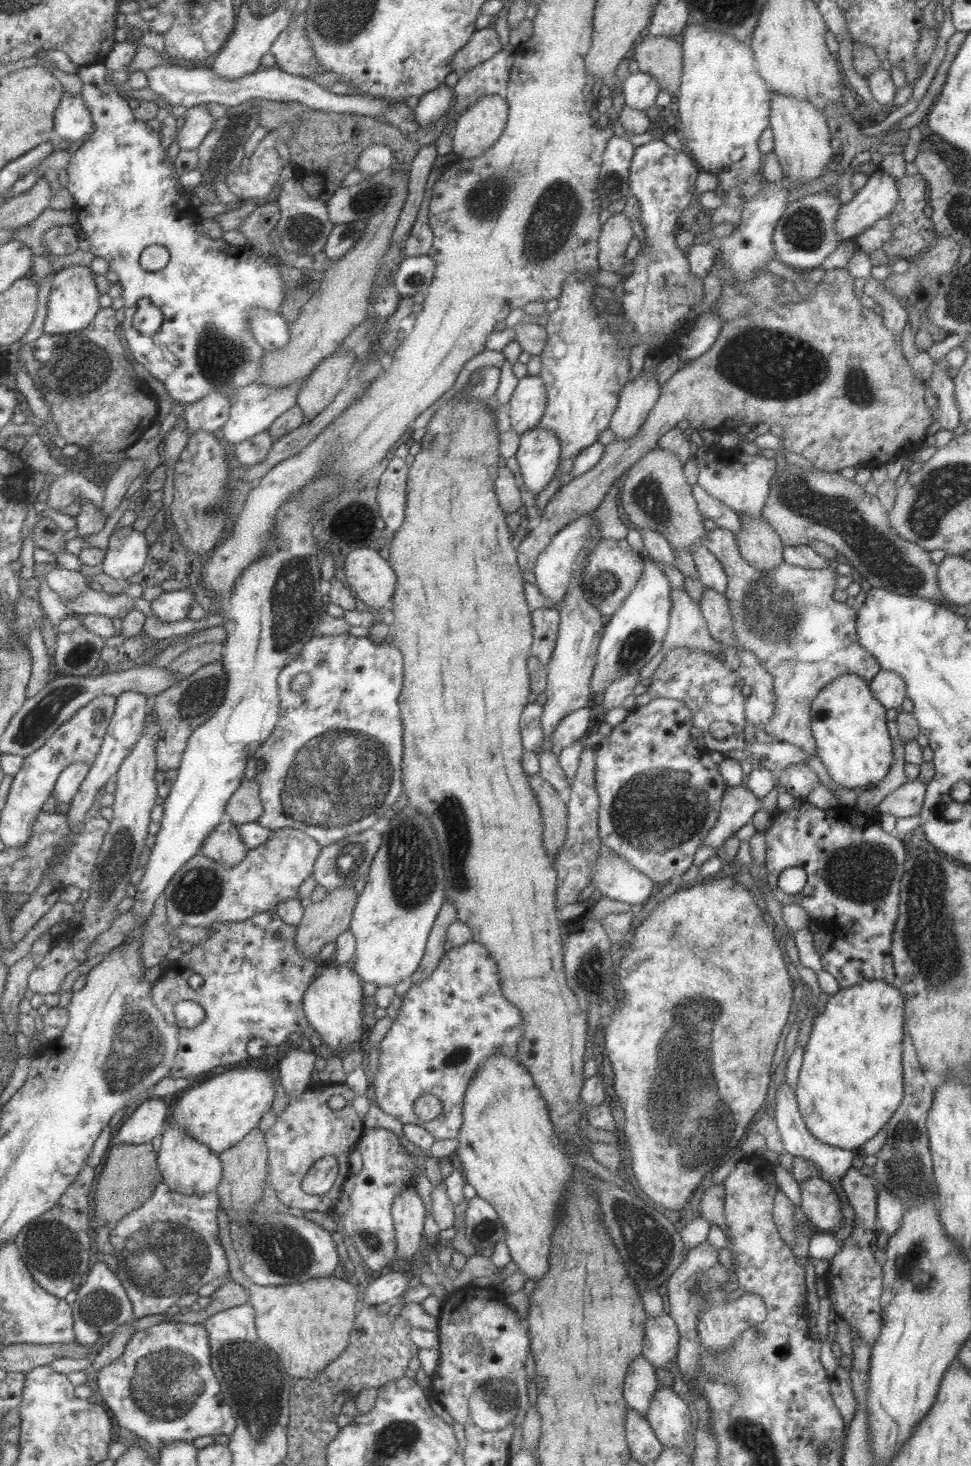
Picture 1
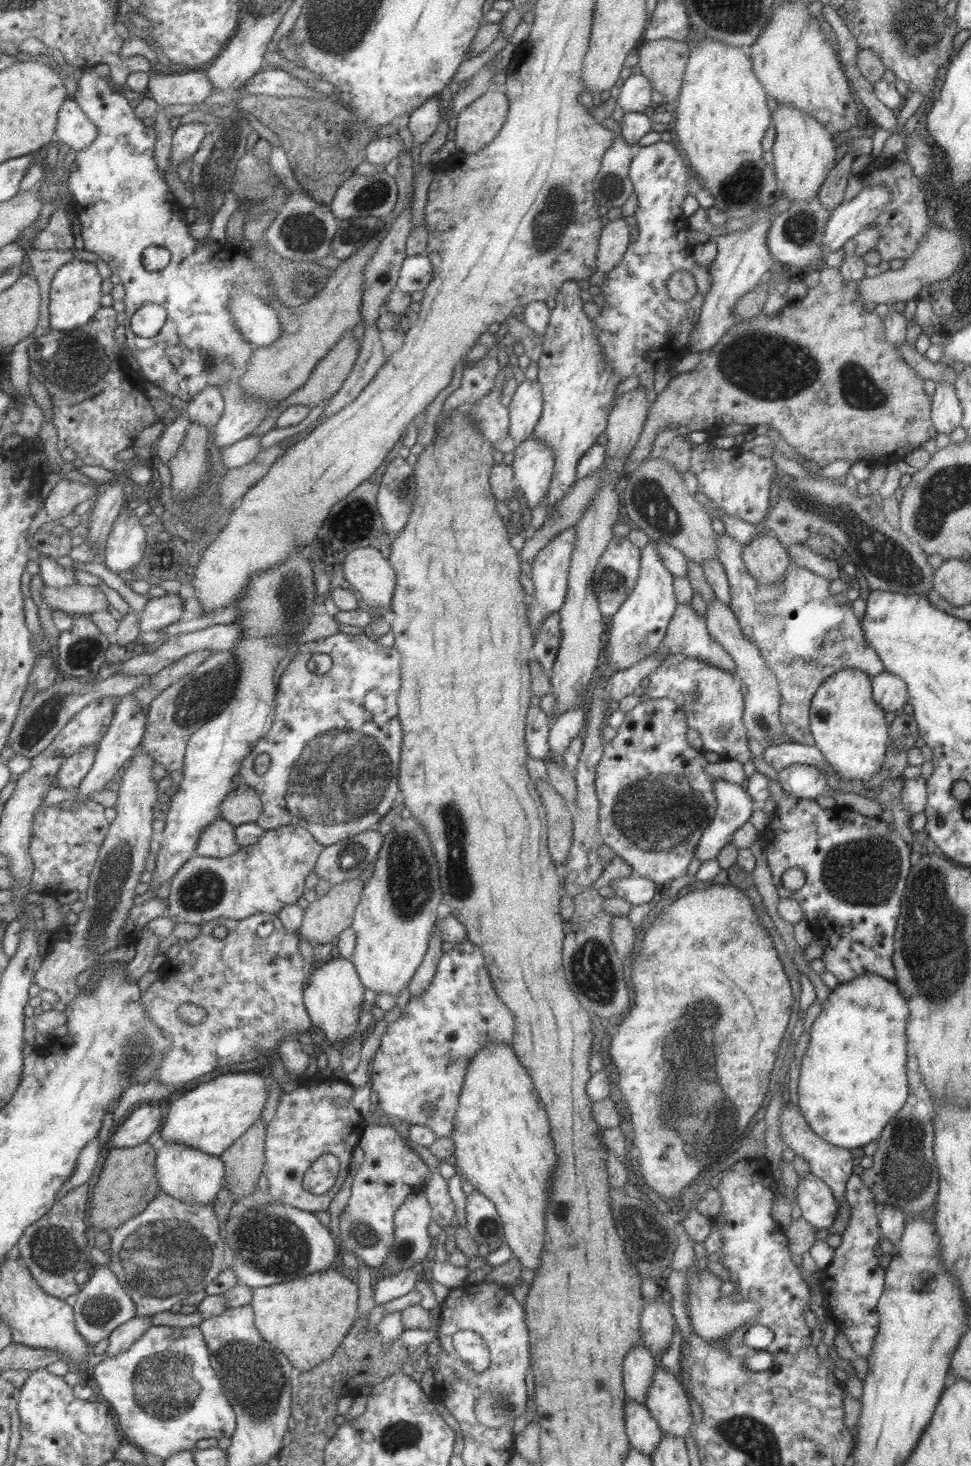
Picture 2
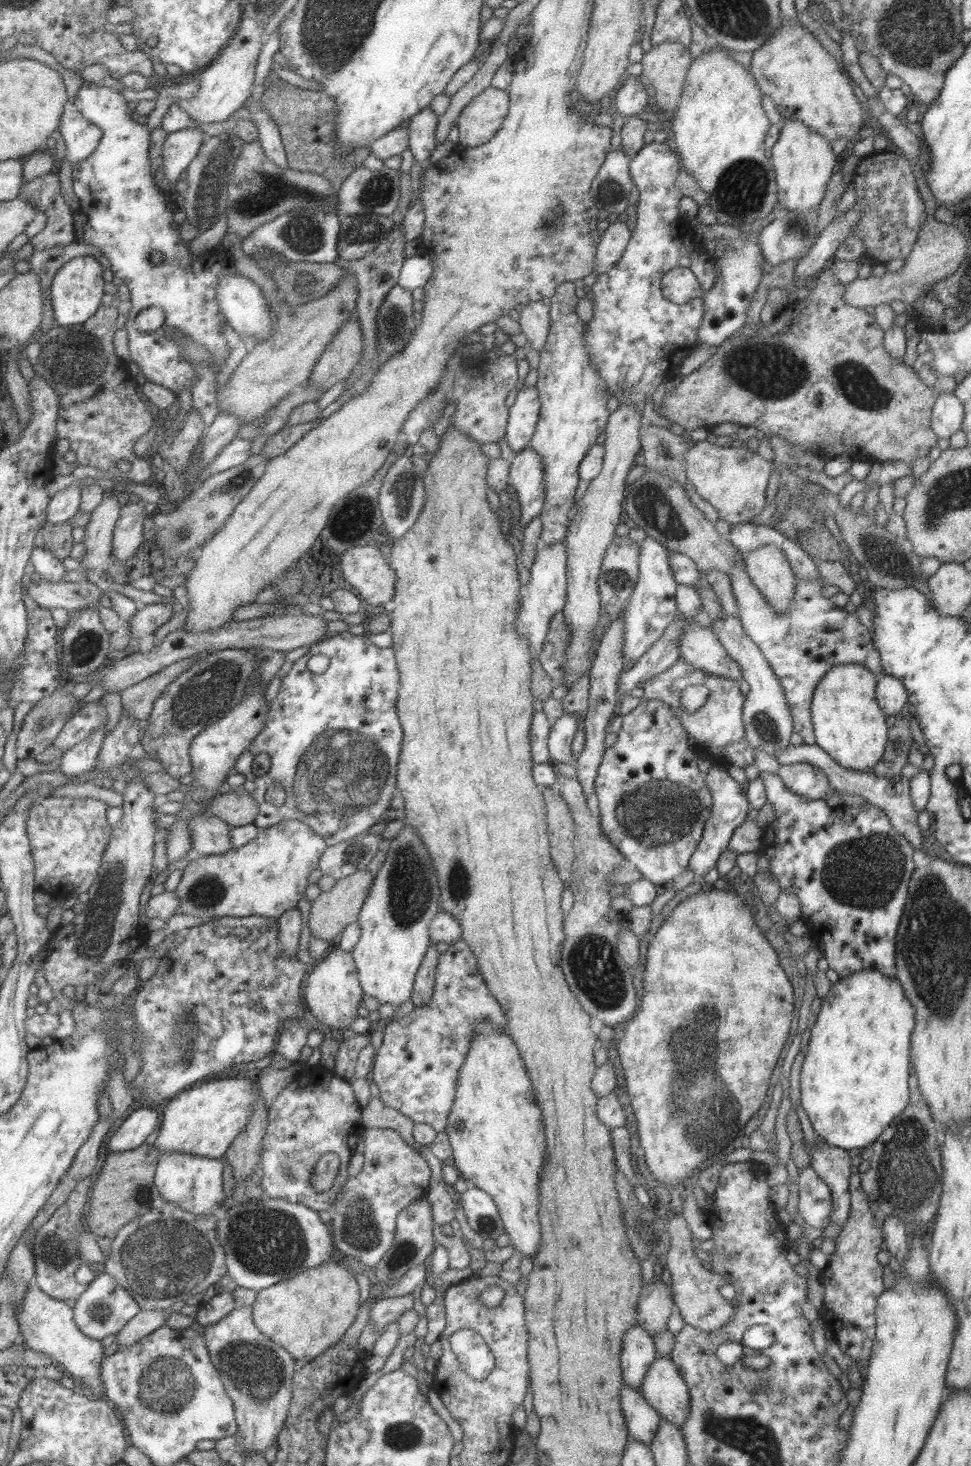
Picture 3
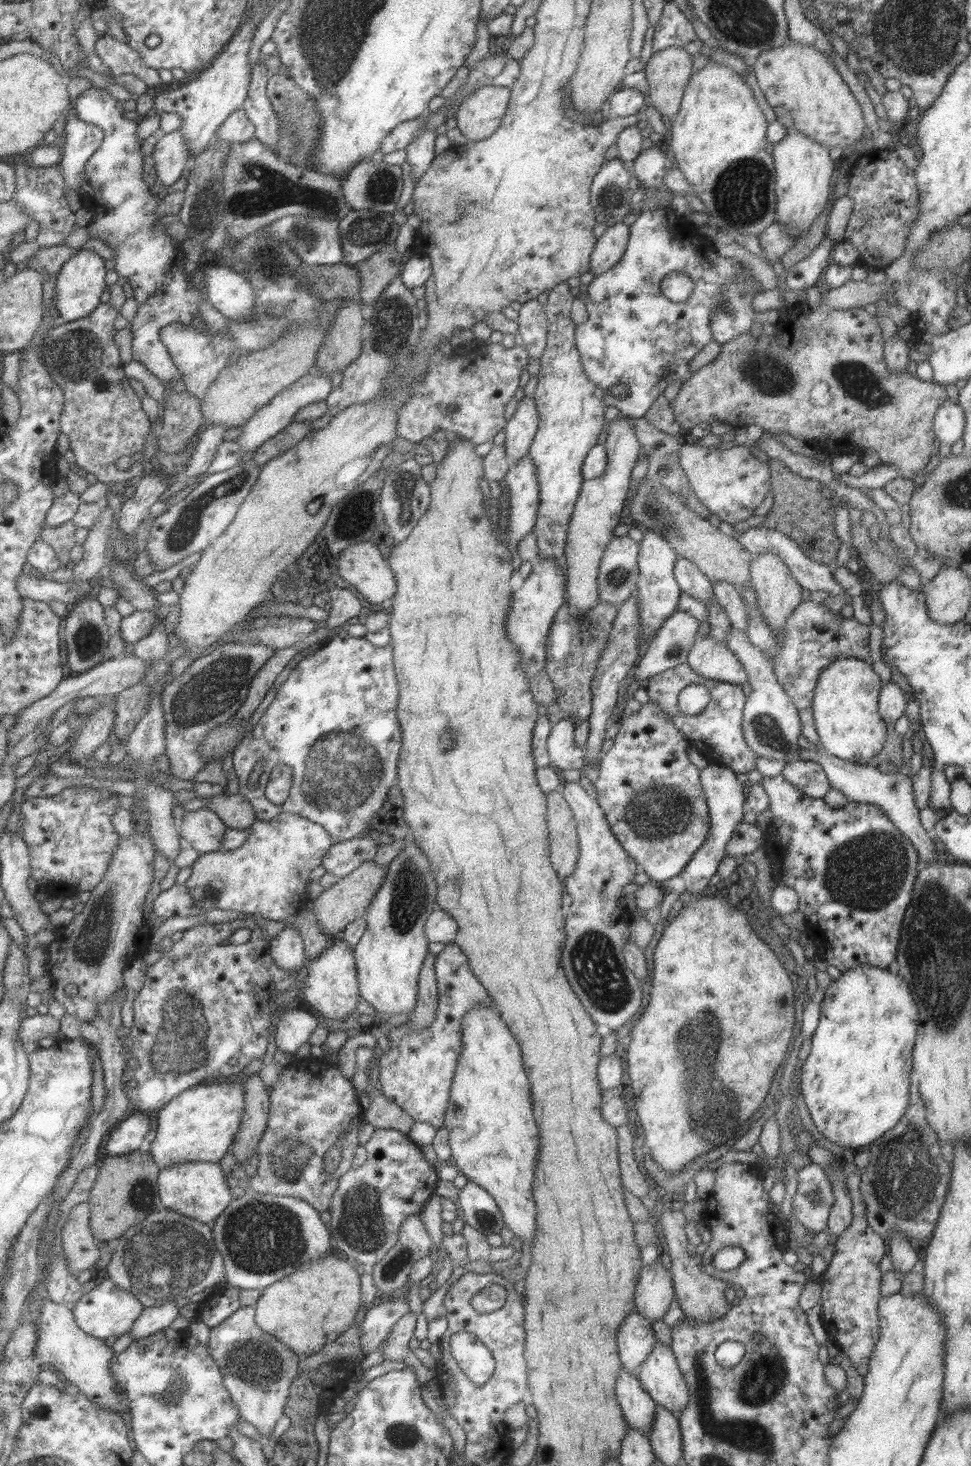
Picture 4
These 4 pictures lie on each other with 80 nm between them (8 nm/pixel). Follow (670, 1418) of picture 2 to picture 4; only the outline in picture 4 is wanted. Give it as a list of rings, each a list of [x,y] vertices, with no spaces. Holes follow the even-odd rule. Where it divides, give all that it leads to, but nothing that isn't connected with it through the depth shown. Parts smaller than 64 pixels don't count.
[[[655,1343],[636,1376],[655,1405],[678,1418],[688,1401],[688,1388],[670,1347]]]

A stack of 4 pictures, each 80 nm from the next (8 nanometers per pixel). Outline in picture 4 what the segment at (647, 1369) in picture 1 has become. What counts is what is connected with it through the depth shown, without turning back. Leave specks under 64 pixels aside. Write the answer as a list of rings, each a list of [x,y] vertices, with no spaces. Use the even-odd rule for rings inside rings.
[[[632,1308],[618,1328],[616,1341],[622,1368],[629,1374],[636,1375],[638,1366],[641,1366],[656,1343],[651,1330],[651,1321],[639,1316]]]

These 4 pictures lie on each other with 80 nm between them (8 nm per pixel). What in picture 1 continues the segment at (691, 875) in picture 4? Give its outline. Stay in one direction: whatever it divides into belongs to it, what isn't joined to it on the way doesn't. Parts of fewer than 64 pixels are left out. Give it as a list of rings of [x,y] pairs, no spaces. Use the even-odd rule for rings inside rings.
[[[743,786],[729,787],[721,797],[720,809],[714,827],[702,840],[702,845],[717,847],[741,826],[751,821],[760,808],[760,800]]]

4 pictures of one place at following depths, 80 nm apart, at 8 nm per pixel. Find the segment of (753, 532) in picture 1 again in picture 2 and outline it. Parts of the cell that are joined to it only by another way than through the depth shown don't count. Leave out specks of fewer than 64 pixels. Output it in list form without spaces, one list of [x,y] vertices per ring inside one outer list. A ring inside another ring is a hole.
[[[768,531],[755,535],[741,549],[741,558],[753,578],[768,587],[780,583],[785,569],[792,566],[786,547]]]

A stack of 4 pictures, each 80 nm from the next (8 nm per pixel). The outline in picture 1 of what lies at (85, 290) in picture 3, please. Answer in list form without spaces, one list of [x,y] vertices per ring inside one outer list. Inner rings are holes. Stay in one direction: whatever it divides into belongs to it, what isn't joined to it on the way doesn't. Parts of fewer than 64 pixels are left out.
[[[71,265],[56,273],[48,303],[48,318],[44,326],[47,334],[69,334],[85,330],[99,315],[101,304],[97,282],[90,267]]]

